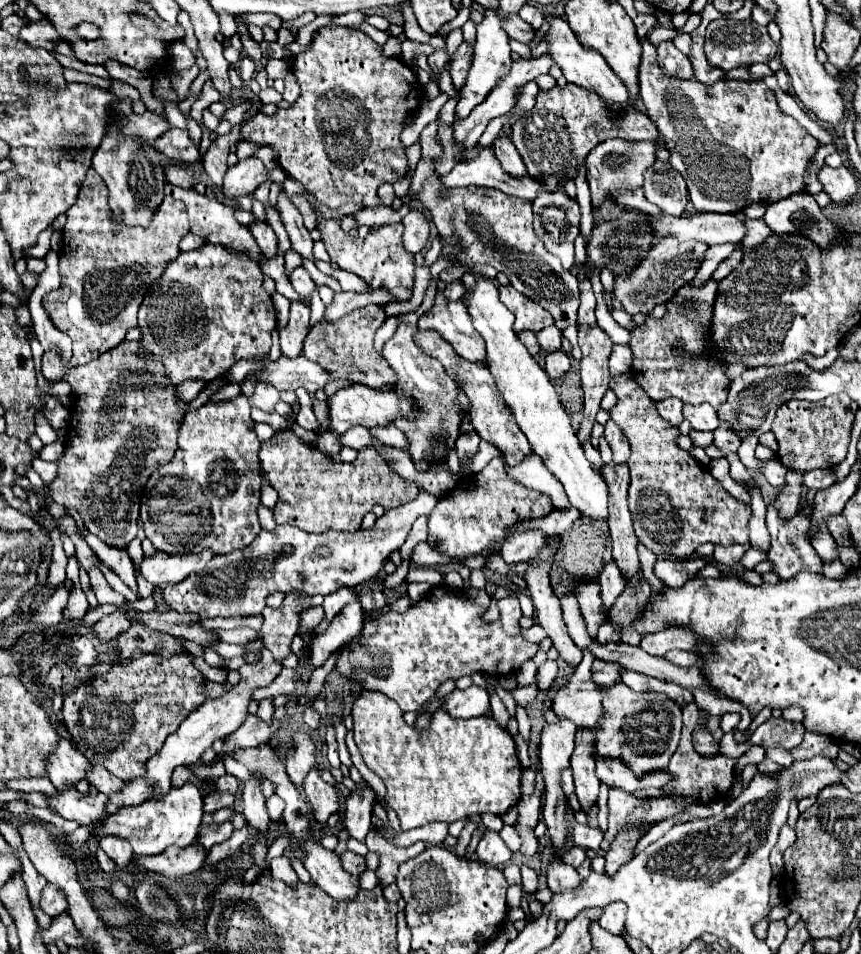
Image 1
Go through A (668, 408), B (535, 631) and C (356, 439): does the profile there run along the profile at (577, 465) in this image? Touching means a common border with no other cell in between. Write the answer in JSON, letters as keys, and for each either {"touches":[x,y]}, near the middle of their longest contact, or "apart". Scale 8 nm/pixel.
{"A":"apart","B":"apart","C":"apart"}

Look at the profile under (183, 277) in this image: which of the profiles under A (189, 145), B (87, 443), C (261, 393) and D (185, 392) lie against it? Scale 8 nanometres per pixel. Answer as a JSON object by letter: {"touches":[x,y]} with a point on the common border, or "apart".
{"A":"apart","B":{"touches":[163,369]},"C":"apart","D":{"touches":[192,379]}}

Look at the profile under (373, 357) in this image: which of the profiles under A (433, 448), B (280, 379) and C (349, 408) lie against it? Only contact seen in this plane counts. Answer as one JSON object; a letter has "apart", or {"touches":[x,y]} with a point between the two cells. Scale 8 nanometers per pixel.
{"A":{"touches":[392,368]},"B":{"touches":[318,364]},"C":{"touches":[366,384]}}

